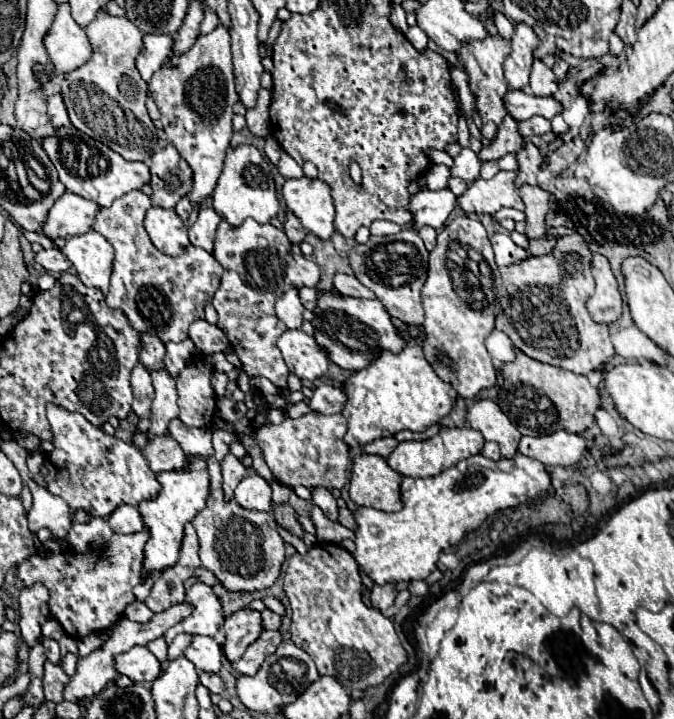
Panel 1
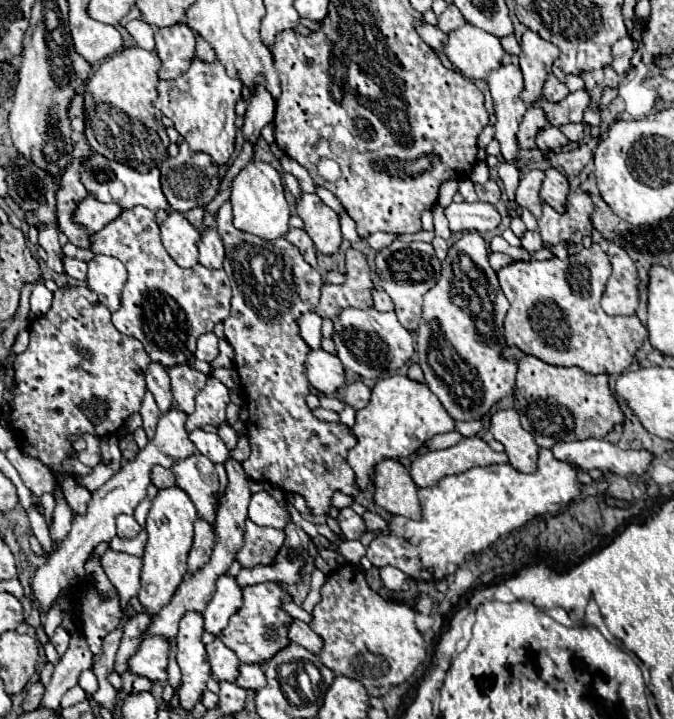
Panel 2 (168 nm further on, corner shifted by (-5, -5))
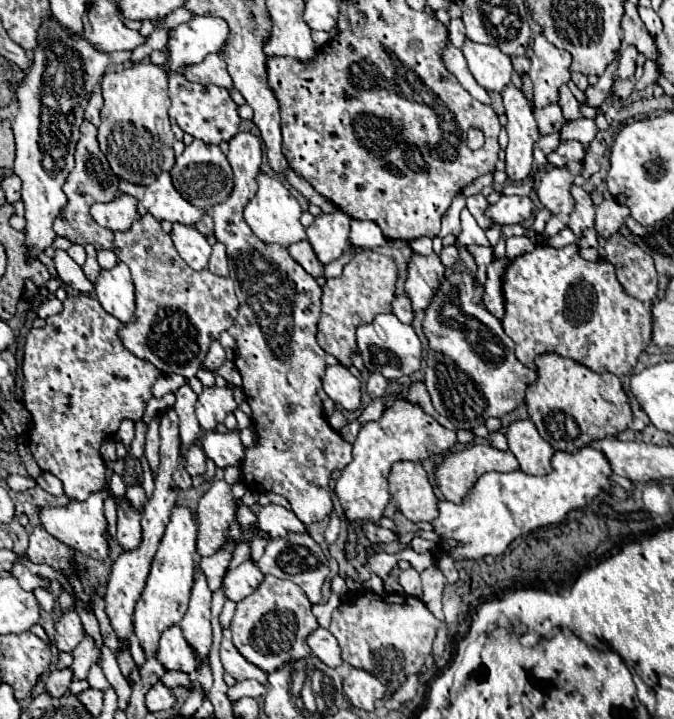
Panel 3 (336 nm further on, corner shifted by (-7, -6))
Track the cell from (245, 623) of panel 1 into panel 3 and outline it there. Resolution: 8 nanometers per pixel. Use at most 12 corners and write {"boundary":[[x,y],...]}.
{"boundary":[[266,575],[238,601],[234,647],[272,673],[318,629],[296,583]]}

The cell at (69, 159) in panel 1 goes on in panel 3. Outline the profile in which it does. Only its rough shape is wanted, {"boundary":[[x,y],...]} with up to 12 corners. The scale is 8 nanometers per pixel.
{"boundary":[[162,173],[148,187],[120,181],[138,211],[158,221],[196,225],[204,209],[184,199]]}

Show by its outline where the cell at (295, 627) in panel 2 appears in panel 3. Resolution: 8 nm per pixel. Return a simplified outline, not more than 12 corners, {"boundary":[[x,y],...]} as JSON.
{"boundary":[[328,629],[308,637],[312,653],[328,667],[342,665],[338,641]]}

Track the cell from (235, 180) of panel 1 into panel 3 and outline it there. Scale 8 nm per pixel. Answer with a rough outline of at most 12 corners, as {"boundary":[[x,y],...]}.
{"boundary":[[260,173],[244,219],[264,243],[304,241],[298,199]]}

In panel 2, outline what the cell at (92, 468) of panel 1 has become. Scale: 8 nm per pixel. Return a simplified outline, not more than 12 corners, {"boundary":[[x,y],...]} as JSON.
{"boundary":[[162,466],[152,468],[150,480],[158,490],[174,486],[172,472]]}

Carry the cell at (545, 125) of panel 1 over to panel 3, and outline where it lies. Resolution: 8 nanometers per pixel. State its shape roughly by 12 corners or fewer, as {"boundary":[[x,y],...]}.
{"boundary":[[566,141],[548,161],[556,167],[582,163],[586,147]]}

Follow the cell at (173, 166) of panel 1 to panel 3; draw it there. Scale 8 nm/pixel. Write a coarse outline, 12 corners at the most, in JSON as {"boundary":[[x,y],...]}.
{"boundary":[[198,139],[172,169],[182,197],[206,209],[226,201],[234,175],[218,145]]}

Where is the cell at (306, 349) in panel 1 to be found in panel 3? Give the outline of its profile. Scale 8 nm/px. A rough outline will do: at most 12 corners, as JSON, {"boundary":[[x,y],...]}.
{"boundary":[[340,363],[322,387],[346,411],[362,405],[360,381]]}

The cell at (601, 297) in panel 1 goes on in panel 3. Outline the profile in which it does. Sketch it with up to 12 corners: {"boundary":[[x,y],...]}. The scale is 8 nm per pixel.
{"boundary":[[612,235],[606,259],[616,277],[642,303],[656,299],[650,253]]}

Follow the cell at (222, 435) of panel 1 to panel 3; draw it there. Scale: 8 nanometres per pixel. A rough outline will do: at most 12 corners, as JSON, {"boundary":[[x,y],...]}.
{"boundary":[[214,481],[196,511],[198,555],[228,541],[236,501],[230,485]]}

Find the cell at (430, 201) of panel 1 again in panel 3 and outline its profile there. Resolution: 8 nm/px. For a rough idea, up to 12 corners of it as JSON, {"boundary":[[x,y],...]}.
{"boundary":[[500,197],[488,207],[498,225],[526,223],[534,215],[530,197]]}

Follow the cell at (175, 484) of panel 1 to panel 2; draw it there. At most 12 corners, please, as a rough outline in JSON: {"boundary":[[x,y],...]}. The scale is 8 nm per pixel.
{"boundary":[[180,486],[152,500],[140,602],[164,608],[188,566],[198,512]]}

